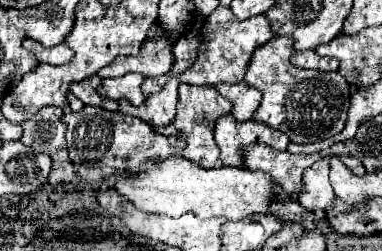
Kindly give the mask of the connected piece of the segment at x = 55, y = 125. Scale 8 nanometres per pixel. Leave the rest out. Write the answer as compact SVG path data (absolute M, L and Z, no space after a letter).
M42 107L36 115L22 123L24 133L20 139L26 147L50 155L52 171L48 175L48 183L54 187L76 179L64 139L66 125L62 123L62 115L64 111L60 107Z

